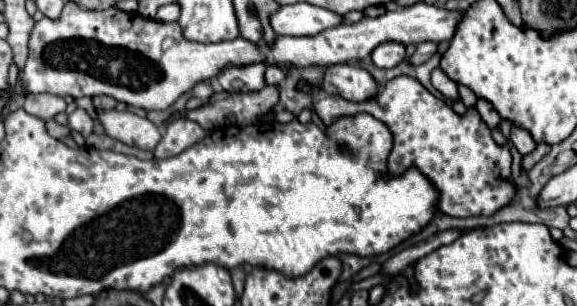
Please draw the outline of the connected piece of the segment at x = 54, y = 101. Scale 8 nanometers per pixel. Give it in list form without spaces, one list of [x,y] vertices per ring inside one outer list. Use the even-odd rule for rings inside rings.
[[[29,93],[25,95],[23,109],[39,119],[53,119],[57,113],[65,111],[65,99],[51,93]]]

